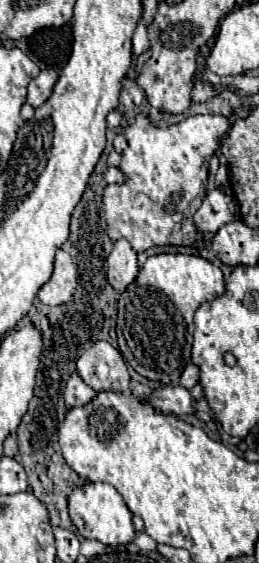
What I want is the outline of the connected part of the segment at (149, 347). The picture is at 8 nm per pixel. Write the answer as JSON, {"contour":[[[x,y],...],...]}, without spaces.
{"contour":[[[185,254],[149,256],[139,272],[139,278],[119,298],[119,318],[117,318],[119,352],[135,368],[135,372],[145,376],[147,380],[157,380],[161,384],[179,384],[183,368],[191,362],[193,314],[203,302],[215,300],[223,292],[225,292],[225,282],[219,266],[199,256],[185,256]]]}

